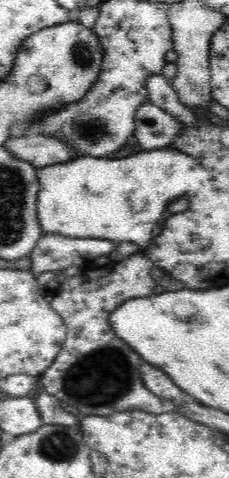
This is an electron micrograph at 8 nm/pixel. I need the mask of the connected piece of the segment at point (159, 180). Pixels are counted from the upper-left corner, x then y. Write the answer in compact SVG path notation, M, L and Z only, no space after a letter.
M168 147L114 160L85 155L40 168L38 221L45 233L58 232L72 238L126 240L136 242L146 250L152 228L167 207L173 200L188 195L197 184L198 168L197 161L190 155Z

